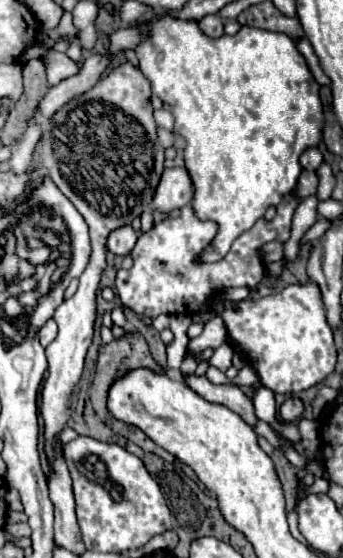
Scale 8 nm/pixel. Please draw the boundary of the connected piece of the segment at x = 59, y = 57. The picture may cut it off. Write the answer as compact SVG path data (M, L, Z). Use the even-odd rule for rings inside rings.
M48 50L44 56L44 64L48 72L48 86L56 86L64 78L70 78L80 72L80 66L58 50Z

